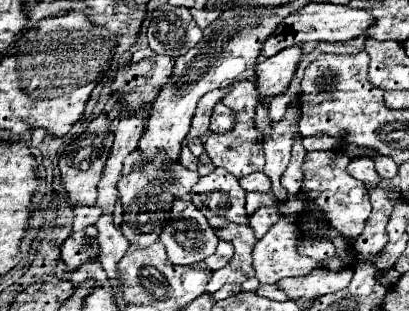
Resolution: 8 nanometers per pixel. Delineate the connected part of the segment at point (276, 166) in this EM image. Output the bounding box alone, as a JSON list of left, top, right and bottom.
[264,100,300,200]

